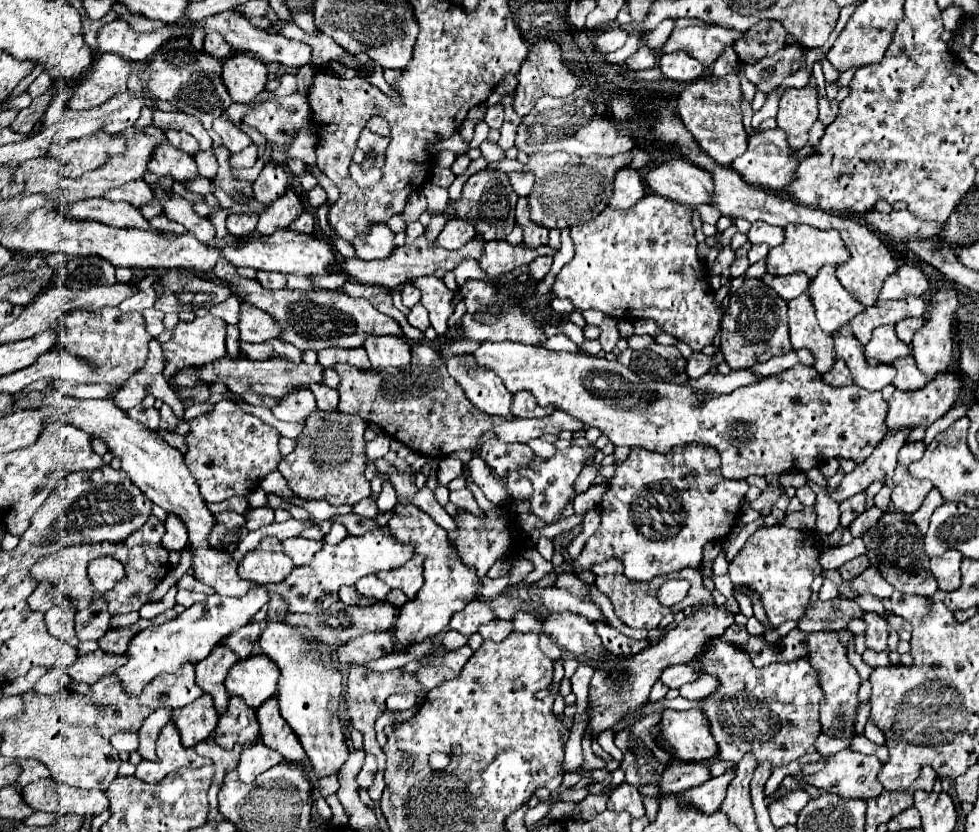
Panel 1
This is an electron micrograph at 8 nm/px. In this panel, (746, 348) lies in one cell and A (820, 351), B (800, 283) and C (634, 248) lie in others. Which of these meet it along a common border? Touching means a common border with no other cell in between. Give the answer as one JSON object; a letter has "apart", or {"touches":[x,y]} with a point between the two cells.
{"A":{"touches":[788,327]},"B":{"touches":[773,290]},"C":{"touches":[722,318]}}

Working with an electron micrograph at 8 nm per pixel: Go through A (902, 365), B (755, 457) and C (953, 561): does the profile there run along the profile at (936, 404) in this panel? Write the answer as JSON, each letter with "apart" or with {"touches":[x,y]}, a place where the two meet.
{"A":{"touches":[913,390]},"B":{"touches":[887,415]},"C":"apart"}

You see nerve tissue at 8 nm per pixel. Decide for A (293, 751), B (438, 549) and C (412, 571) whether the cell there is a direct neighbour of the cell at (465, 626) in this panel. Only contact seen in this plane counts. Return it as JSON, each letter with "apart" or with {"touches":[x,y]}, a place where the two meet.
{"A":"apart","B":{"touches":[459,610]},"C":"apart"}

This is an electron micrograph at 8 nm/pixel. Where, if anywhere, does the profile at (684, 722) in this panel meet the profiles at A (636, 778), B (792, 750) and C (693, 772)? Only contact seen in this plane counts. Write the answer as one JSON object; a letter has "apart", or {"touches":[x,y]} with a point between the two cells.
{"A":{"touches":[664,750]},"B":{"touches":[709,728]},"C":{"touches":[689,762]}}

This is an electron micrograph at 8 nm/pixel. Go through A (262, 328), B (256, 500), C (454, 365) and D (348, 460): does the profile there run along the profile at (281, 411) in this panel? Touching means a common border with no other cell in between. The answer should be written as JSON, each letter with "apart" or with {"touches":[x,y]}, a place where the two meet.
{"A":"apart","B":"apart","C":"apart","D":{"touches":[309,415]}}

